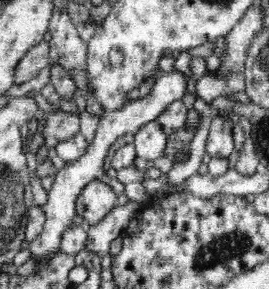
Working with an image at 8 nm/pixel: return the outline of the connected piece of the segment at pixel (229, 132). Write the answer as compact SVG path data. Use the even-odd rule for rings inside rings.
M212 117L207 135L205 153L212 158L225 158L233 154L233 122L223 117Z

